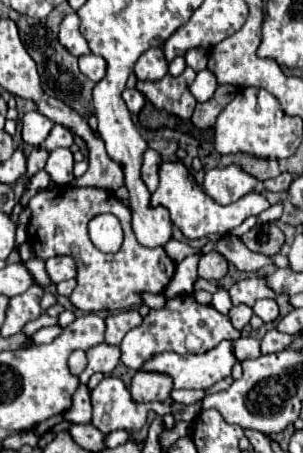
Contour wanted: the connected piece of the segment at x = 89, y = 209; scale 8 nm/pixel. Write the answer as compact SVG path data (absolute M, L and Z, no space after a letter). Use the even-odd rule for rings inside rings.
M56 185L54 189L38 191L28 201L28 209L32 211L28 223L28 243L34 255L42 261L56 255L68 255L76 261L77 285L70 295L70 301L80 311L96 313L140 307L142 293L164 293L170 279L174 277L176 263L166 255L162 247L150 249L136 241L130 229L130 209L112 191L96 187ZM98 213L112 213L122 223L124 245L114 255L96 249L88 237L86 225Z

